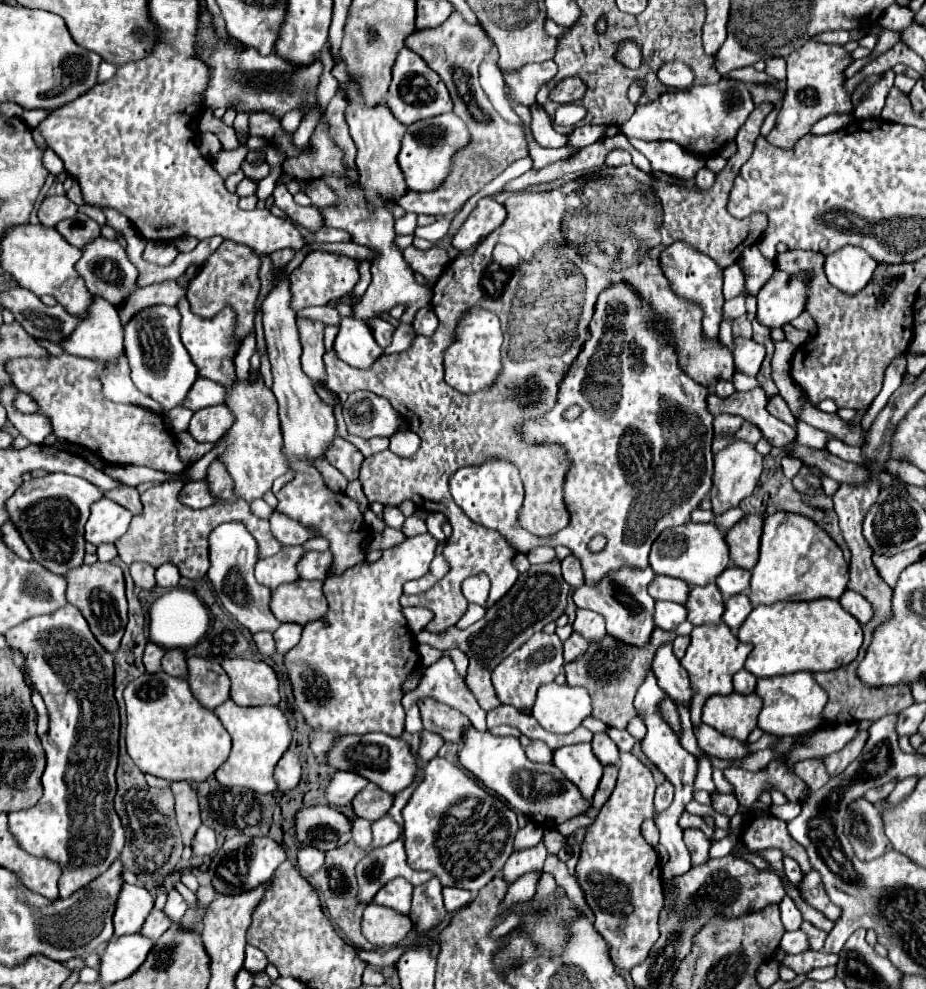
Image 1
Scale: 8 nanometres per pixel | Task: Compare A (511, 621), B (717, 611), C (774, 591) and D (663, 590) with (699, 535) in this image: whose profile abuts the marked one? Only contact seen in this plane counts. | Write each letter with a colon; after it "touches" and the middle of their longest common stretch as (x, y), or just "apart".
A: apart
B: touches (702, 585)
C: apart
D: touches (675, 577)

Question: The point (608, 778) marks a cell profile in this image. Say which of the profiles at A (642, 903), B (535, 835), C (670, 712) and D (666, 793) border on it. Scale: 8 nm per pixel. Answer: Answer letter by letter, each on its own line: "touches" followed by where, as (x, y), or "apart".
A: touches (613, 789)
B: apart
C: apart
D: apart

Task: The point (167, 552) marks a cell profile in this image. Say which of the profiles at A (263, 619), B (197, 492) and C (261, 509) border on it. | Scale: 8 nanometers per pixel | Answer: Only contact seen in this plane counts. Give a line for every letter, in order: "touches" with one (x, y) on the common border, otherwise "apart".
A: touches (228, 522)
B: touches (190, 506)
C: touches (256, 515)

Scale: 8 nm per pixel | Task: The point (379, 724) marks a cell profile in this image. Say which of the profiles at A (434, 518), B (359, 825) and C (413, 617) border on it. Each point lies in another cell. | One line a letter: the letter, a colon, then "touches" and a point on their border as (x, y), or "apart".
A: touches (433, 536)
B: apart
C: touches (406, 622)

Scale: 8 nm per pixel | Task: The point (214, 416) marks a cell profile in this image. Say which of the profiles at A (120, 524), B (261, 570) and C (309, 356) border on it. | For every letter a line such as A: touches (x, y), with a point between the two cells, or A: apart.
A: apart
B: apart
C: apart

